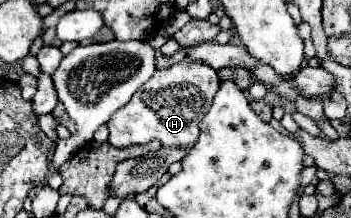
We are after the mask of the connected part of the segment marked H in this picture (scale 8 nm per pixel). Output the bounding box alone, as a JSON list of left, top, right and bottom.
[107,61,219,147]

